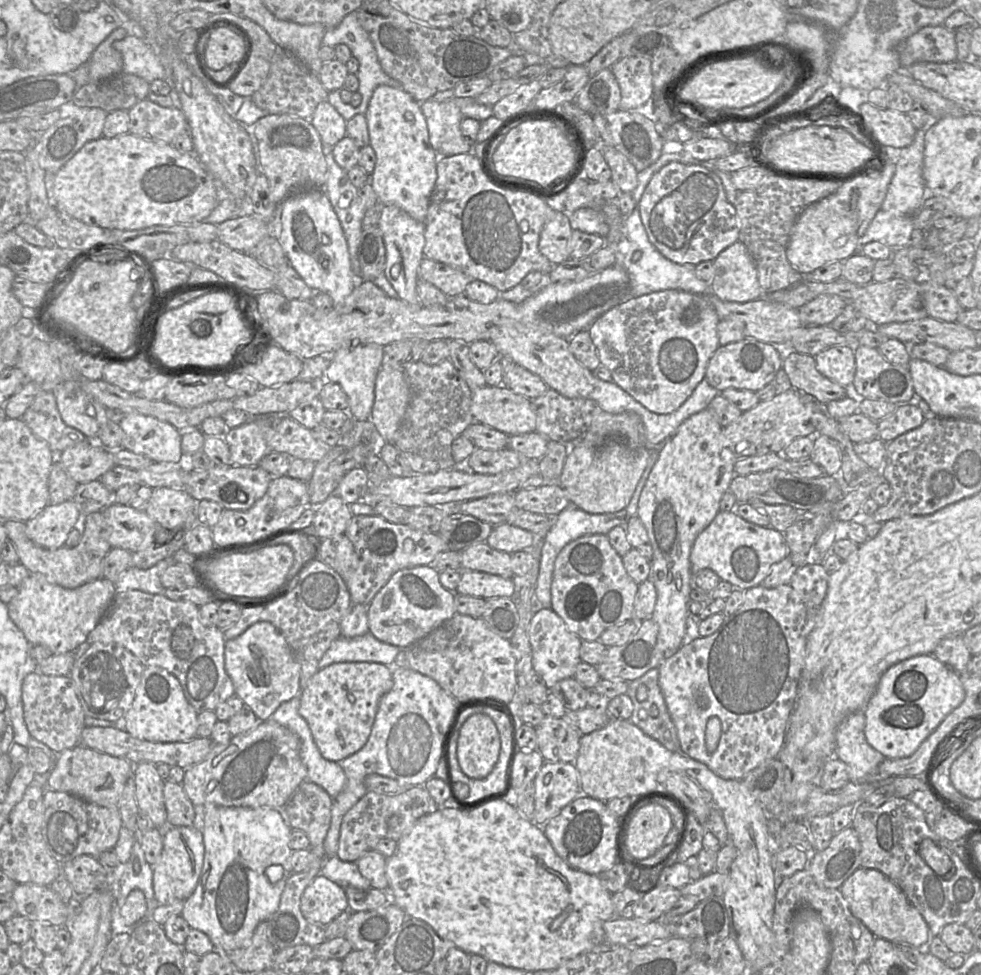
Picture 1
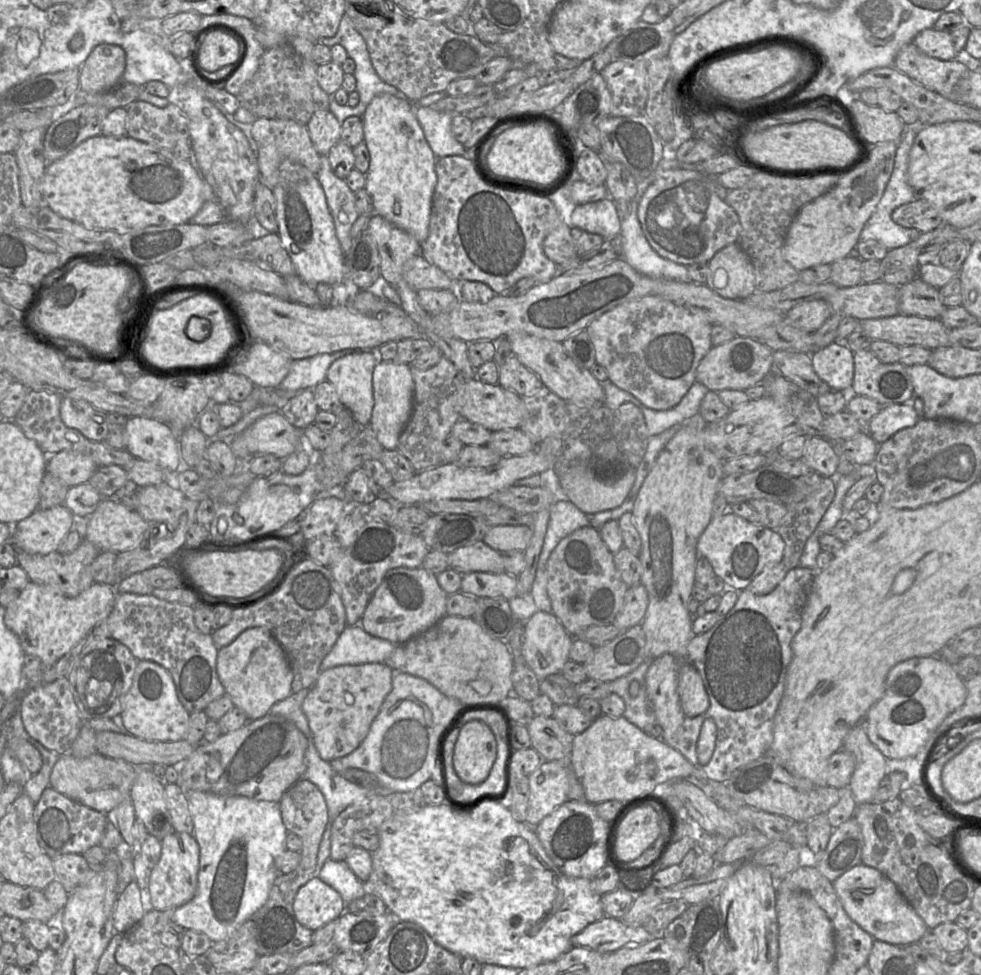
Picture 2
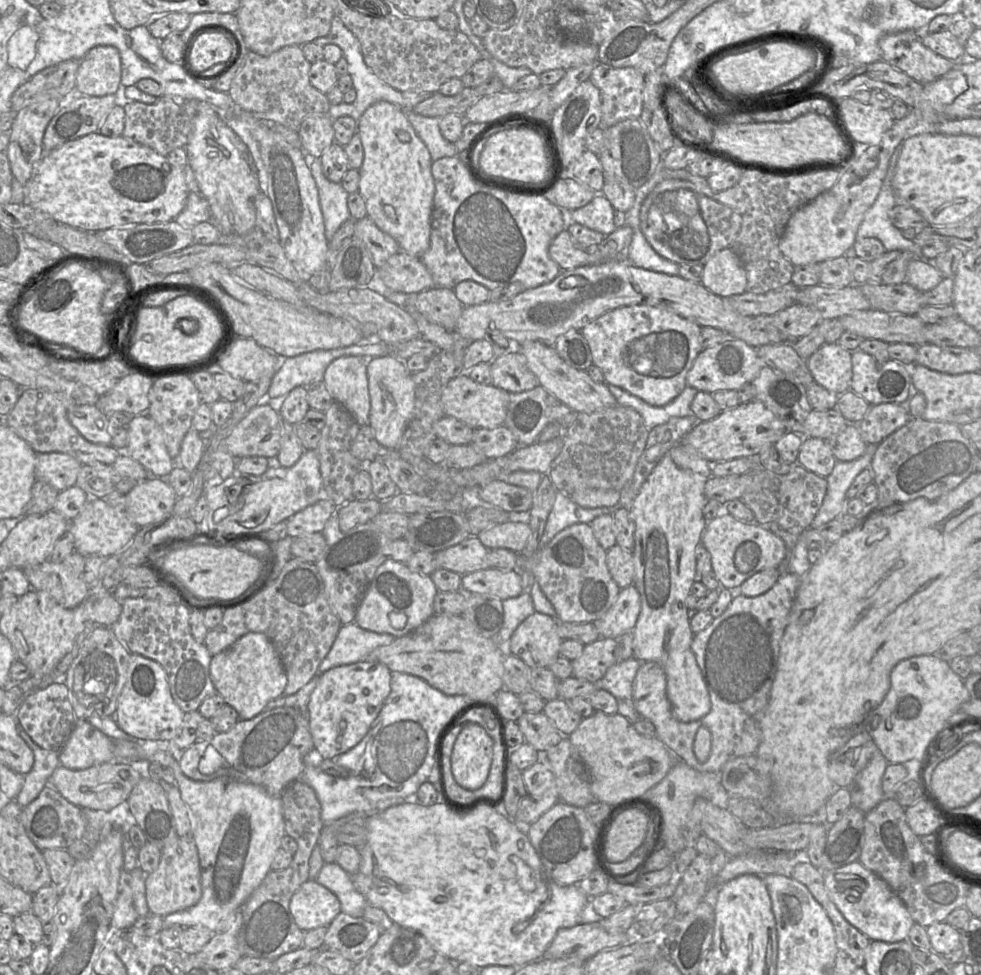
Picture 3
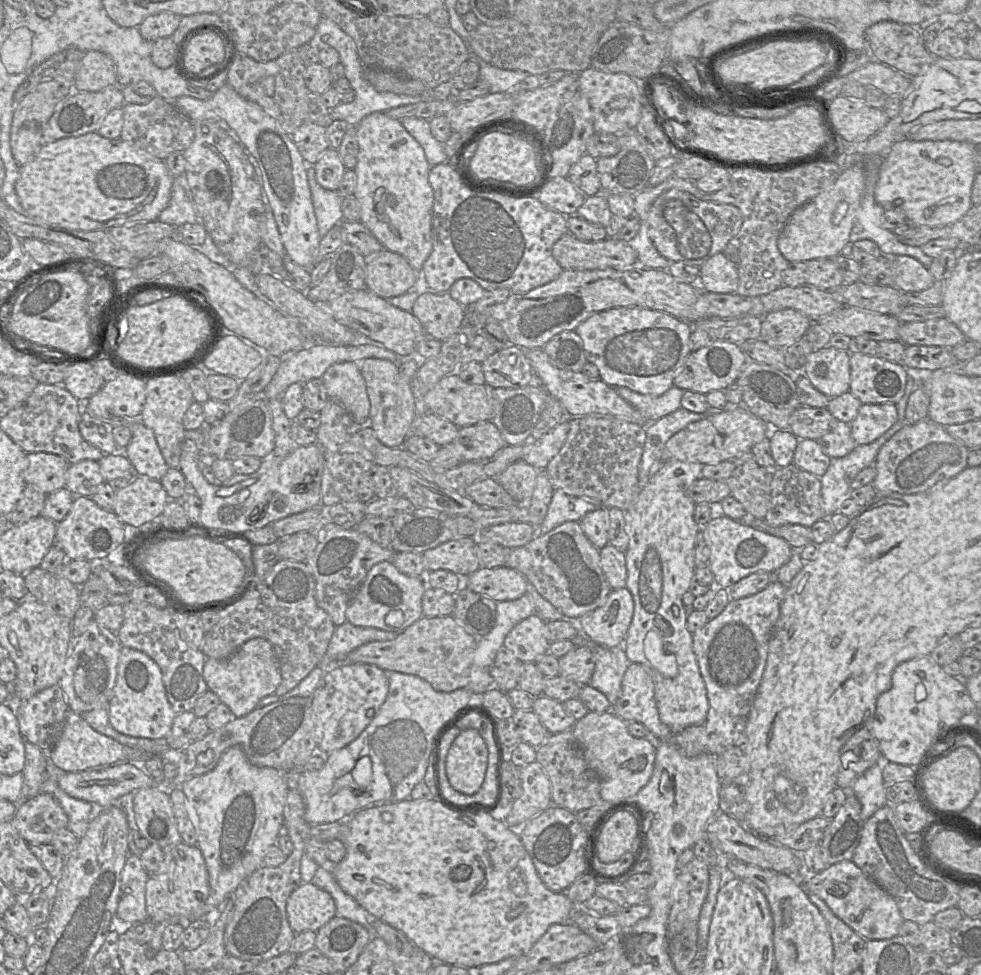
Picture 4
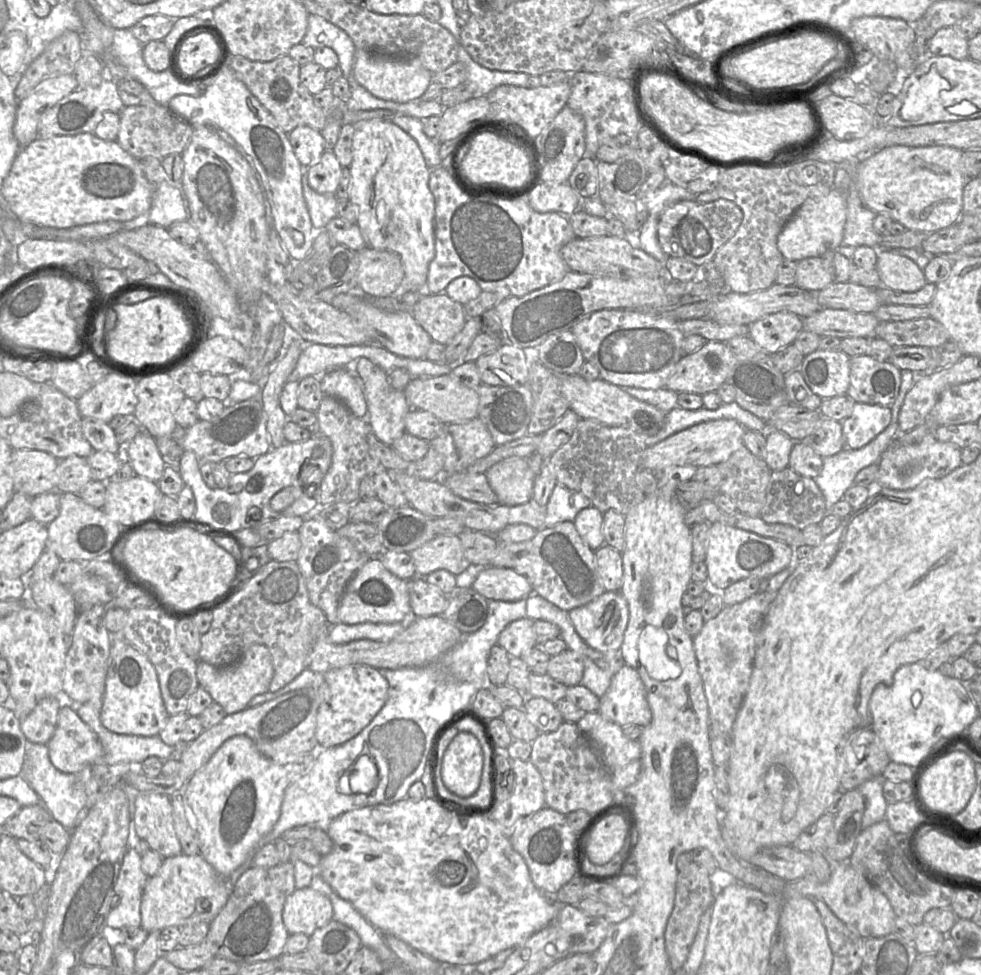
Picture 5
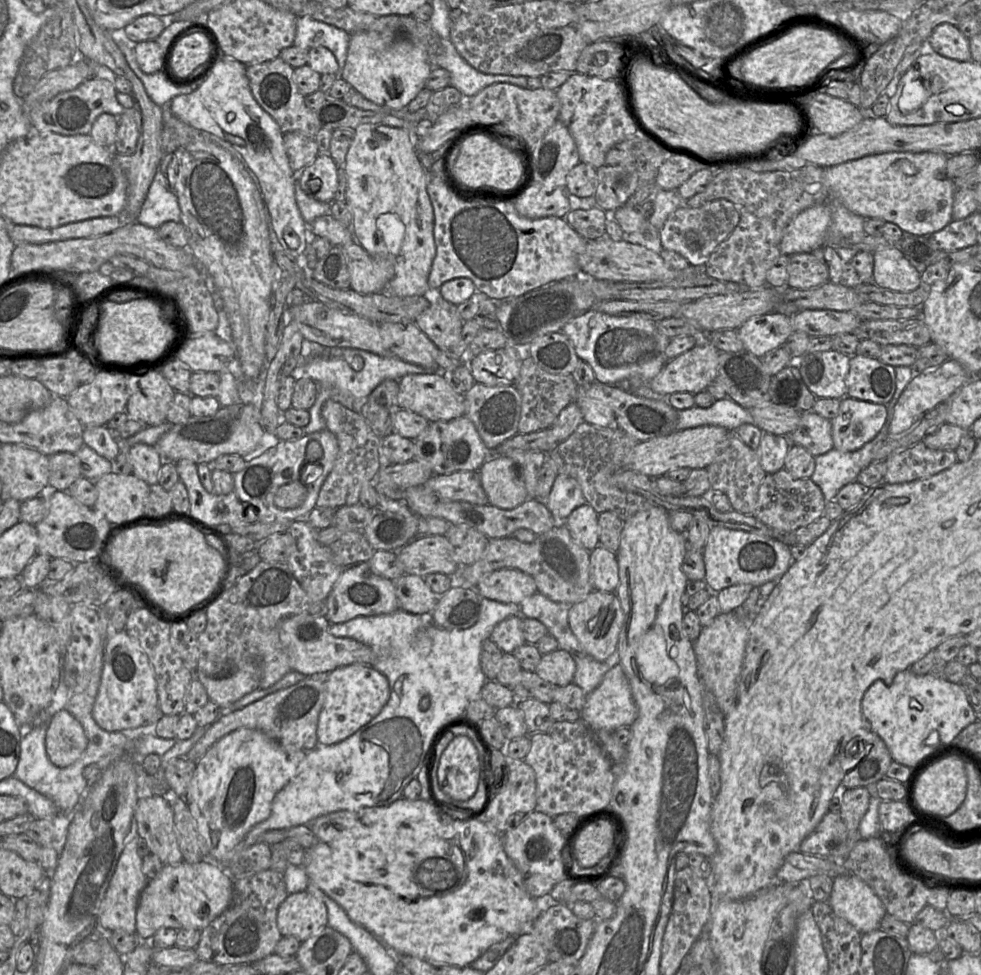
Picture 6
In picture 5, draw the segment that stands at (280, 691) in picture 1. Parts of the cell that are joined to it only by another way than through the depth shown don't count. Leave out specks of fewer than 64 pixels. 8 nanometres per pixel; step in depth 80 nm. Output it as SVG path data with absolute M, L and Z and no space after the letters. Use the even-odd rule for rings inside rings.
M254 644L236 663L230 666L215 667L198 661L196 675L199 687L206 690L213 702L219 704L228 715L245 710L252 698L269 691L274 668L268 648L264 645Z

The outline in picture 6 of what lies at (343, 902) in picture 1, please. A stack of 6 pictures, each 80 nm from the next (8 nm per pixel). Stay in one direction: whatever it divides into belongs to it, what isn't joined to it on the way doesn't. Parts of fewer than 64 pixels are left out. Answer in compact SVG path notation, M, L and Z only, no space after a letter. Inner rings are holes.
M306 890L289 894L278 909L277 926L282 937L291 936L303 942L328 926L327 908L321 900Z

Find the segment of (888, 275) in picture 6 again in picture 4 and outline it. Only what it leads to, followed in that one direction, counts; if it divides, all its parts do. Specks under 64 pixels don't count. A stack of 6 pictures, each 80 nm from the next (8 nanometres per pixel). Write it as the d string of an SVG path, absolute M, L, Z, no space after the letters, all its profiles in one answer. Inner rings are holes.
M901 255L890 257L893 258L893 286L903 293L926 290L935 282L929 269L918 260Z

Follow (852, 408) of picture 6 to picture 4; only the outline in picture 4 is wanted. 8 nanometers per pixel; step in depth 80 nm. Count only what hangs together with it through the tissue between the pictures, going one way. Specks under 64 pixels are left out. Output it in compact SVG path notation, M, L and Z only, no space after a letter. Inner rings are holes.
M893 403L862 404L856 418L850 423L851 436L857 446L870 444L888 431L897 420L897 408Z

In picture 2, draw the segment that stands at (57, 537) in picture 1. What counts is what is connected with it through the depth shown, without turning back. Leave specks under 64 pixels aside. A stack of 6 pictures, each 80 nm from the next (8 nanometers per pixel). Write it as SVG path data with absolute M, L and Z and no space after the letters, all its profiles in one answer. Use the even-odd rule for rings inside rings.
M64 504L45 510L37 509L12 526L11 543L17 550L29 554L46 555L55 552L73 528L73 521L73 513Z

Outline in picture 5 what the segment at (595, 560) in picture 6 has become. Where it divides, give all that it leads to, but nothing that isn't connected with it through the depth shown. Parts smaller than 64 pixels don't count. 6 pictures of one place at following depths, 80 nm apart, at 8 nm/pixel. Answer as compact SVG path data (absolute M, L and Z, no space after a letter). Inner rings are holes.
M604 544L595 550L595 561L605 591L619 591L623 584L622 553Z

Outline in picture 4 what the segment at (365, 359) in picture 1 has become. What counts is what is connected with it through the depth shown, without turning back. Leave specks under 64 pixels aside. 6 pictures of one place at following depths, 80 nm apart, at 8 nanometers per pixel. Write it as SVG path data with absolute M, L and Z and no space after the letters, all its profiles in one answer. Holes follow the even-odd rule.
M333 364L321 379L331 400L340 403L357 423L368 424L370 400L359 364Z

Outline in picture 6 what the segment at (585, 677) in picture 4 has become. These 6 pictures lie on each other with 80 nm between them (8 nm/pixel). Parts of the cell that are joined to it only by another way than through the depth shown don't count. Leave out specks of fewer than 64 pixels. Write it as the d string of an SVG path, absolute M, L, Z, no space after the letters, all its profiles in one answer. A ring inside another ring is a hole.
M555 650L541 657L535 673L543 680L556 685L567 686L573 683L576 663L565 650Z

